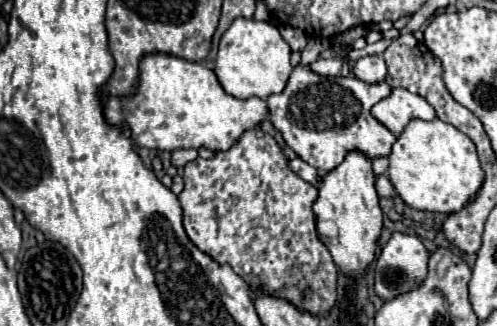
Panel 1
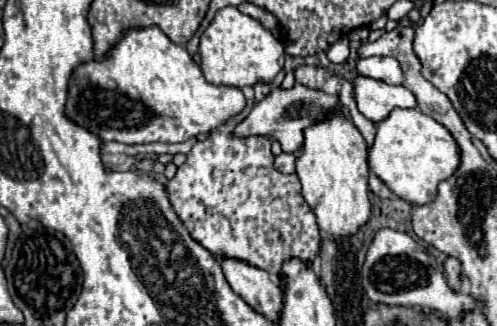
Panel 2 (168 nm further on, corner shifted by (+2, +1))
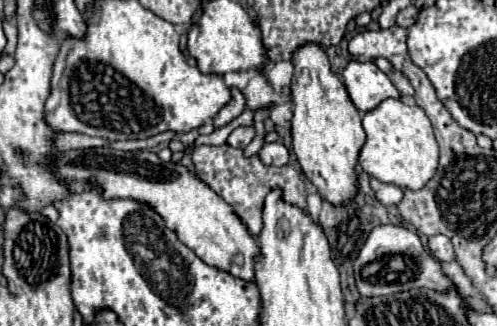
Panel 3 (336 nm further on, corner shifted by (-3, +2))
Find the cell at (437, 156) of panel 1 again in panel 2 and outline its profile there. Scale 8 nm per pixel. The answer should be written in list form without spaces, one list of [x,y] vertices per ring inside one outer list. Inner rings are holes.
[[[396,108],[376,126],[376,140],[370,148],[370,170],[402,200],[410,204],[428,204],[438,196],[438,184],[448,180],[460,164],[458,142],[434,118],[410,108]]]

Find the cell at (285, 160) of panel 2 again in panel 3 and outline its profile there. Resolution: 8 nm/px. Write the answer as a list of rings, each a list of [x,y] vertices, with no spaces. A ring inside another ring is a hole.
[[[263,143],[263,147],[257,151],[261,163],[265,165],[287,165],[289,163],[289,151],[281,143]]]

